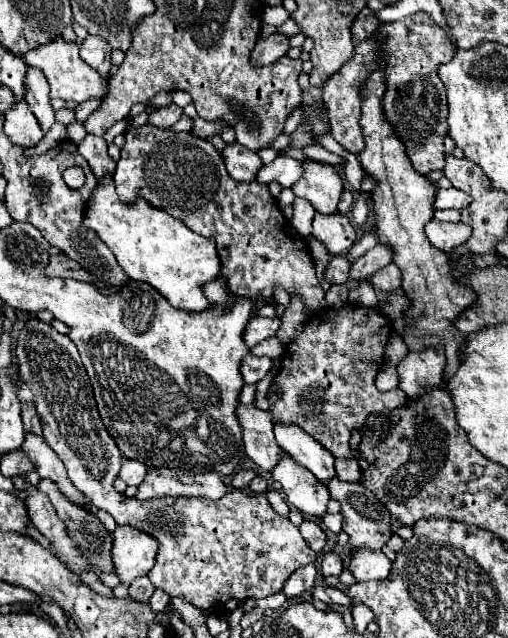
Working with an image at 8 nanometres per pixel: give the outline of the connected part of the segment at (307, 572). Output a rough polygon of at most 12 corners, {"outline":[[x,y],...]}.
{"outline":[[307,564],[289,576],[283,592],[287,598],[311,590],[317,574],[315,564]]}

